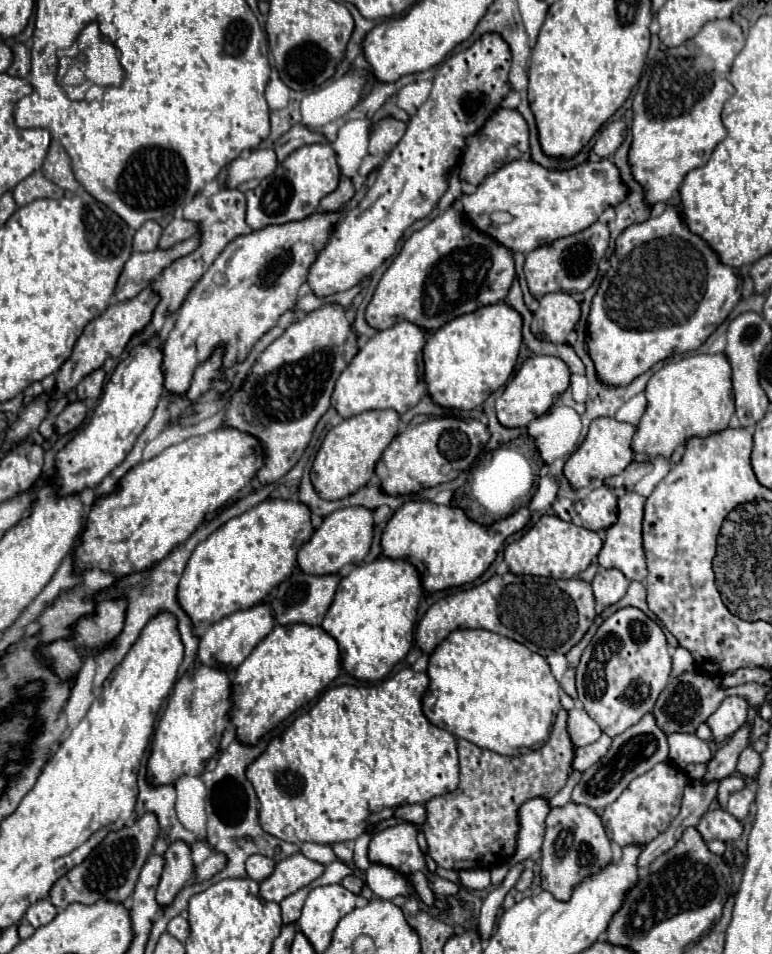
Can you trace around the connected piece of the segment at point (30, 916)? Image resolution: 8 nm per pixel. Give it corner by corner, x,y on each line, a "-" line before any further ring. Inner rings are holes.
38,900
34,902
28,912
26,912
26,922
30,922
34,928
40,928
40,926
46,926
48,922
54,920
54,916
58,914
58,910
48,902
48,900

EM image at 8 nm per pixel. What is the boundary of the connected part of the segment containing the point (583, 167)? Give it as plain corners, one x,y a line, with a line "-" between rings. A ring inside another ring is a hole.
514,160
494,174
488,174
474,194
464,194
464,220
476,230
488,234
510,252
528,254
538,246
544,246
592,226
598,216
608,208
622,202
626,186
620,182
620,172
610,160
584,162
578,168
556,172
538,166
532,160
-
502,210
514,220
508,224
492,224
488,214

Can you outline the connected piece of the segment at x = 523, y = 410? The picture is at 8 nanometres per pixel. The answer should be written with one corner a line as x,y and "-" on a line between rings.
530,356
516,376
508,382
506,390
496,398
496,414
502,426
506,428
524,428
534,418
542,416
558,396
568,388
570,372
568,366
556,356

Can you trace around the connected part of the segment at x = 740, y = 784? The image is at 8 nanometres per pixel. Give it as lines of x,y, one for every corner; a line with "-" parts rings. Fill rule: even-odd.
728,776
728,778
720,780
720,786
718,786
718,804
720,804
722,808
726,808
726,802
728,802
730,794
742,790
744,786
746,786
746,782
744,782
744,778
740,778
740,776

